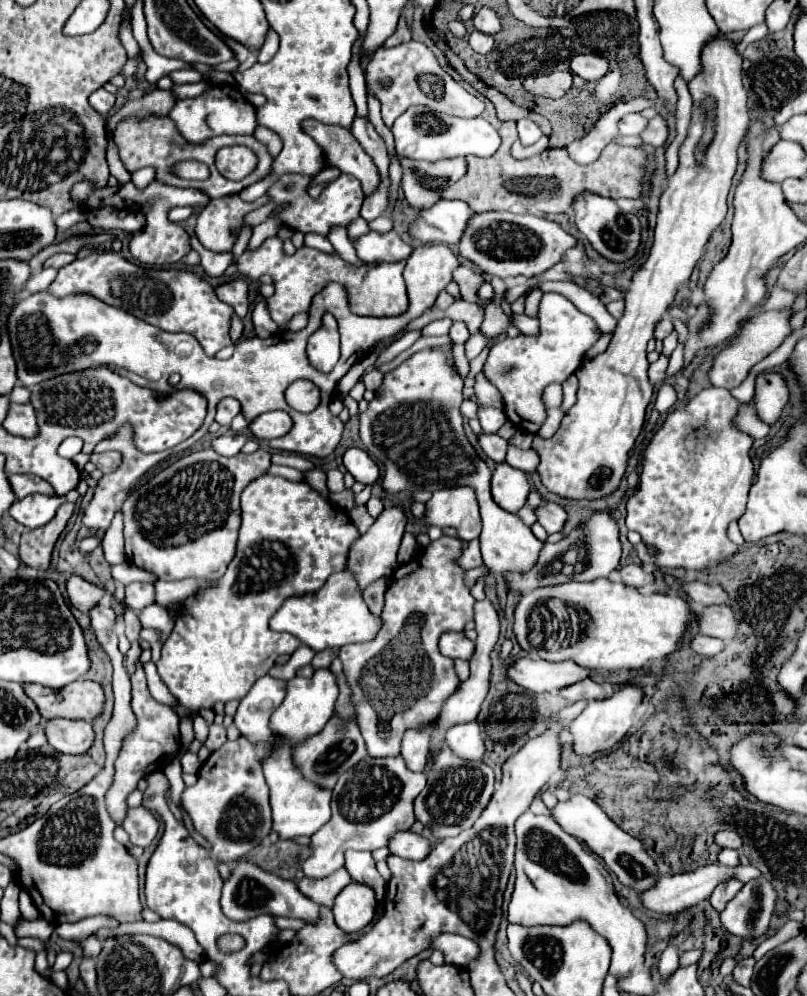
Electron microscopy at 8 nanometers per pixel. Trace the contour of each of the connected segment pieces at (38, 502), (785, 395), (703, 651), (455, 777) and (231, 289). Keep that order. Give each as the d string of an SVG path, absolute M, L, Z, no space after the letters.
M76 489L71 490L68 495L30 495L24 499L14 501L14 505L10 507L10 515L22 523L28 529L36 529L46 525L58 511L58 507L65 502L75 503L79 499L79 493Z
M762 373L756 377L756 391L752 403L760 421L764 421L770 427L778 423L788 401L790 389L782 373Z
M694 635L690 641L690 649L696 651L698 655L716 655L718 651L722 651L722 647L724 647L722 639L714 639L706 635Z
M444 745L442 753L438 755L428 781L430 783L414 801L414 813L416 819L428 827L436 839L456 837L464 829L470 829L494 793L494 771L482 761L464 761L454 757L448 745Z
M236 279L236 281L230 281L218 287L216 295L228 305L232 305L238 317L244 317L248 313L248 305L250 305L248 303L248 283L244 279Z

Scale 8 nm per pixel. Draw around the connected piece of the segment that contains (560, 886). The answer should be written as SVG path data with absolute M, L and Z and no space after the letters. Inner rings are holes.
M526 811L516 821L516 885L512 893L512 901L508 905L508 923L512 925L570 925L574 921L586 921L598 935L602 935L608 945L612 947L612 965L610 975L616 979L628 977L630 973L638 973L638 969L644 969L644 953L648 945L648 935L640 919L632 915L628 907L624 907L614 891L612 877L604 873L602 865L594 859L590 851L586 851L576 837L568 835L554 819L544 815L534 815Z

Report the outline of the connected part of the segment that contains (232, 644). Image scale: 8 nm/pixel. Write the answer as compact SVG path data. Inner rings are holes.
M262 475L248 483L248 487L242 491L238 547L234 559L228 565L228 571L216 581L216 585L204 585L192 597L178 601L176 627L164 643L162 657L156 663L158 675L170 693L180 701L180 711L196 715L200 707L212 707L216 701L242 699L254 681L270 671L280 655L292 655L302 645L302 641L290 633L272 631L268 625L270 617L288 597L314 593L332 573L344 571L346 553L350 553L350 545L354 545L358 537L360 533L350 515L342 507L324 499L304 481Z

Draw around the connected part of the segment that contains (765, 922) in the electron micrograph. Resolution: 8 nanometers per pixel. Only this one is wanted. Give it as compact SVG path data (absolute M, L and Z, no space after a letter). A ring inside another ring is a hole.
M764 877L748 881L720 913L722 925L728 933L742 937L744 941L764 937L770 929L776 901L778 893L770 881Z

